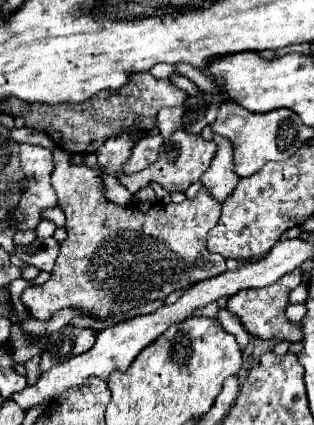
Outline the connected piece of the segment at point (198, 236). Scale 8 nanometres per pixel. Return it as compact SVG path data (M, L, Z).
M56 147L52 153L56 163L52 187L58 193L60 209L66 213L68 239L60 243L60 255L54 263L52 277L44 285L32 285L24 289L20 295L34 319L50 319L58 309L64 307L84 307L84 311L90 311L88 315L92 317L112 317L148 301L164 299L172 291L186 289L198 281L226 271L226 259L206 249L206 235L220 219L220 205L208 195L208 191L200 189L194 199L186 199L184 203L156 203L148 213L142 213L136 205L116 207L116 203L108 203L100 195L100 175L94 169L86 165L74 165L70 159L72 155L62 147Z

